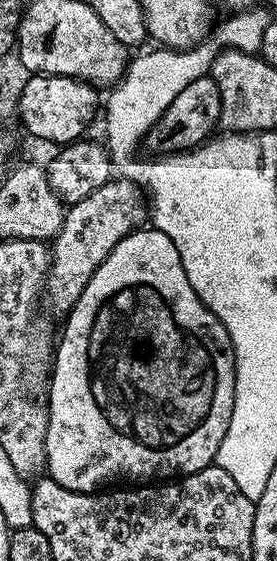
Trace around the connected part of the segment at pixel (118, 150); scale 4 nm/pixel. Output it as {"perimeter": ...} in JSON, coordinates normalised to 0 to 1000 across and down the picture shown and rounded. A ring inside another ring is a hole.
{"perimeter":[[[556,86],[534,96],[502,96],[458,112],[458,127],[440,146],[426,148],[379,175],[379,203],[386,196],[386,246],[379,258],[408,276],[419,291],[444,289],[487,275],[487,216],[502,210],[502,189],[563,189],[585,193],[610,180],[610,162],[643,157],[668,146],[693,146],[722,137],[718,89],[610,89]]]}

